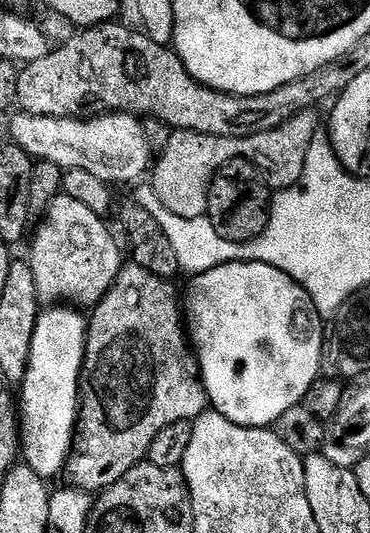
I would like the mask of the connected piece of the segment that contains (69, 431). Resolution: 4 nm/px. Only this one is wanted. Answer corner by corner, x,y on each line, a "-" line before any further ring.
59,304
42,311
33,332
31,352
27,356
27,373
22,381
23,402
21,398
21,458
37,476
52,480
64,473
67,457
71,454
71,445
75,439
75,424
79,421
81,405
81,379
83,376
83,357
87,351
88,319
75,308

